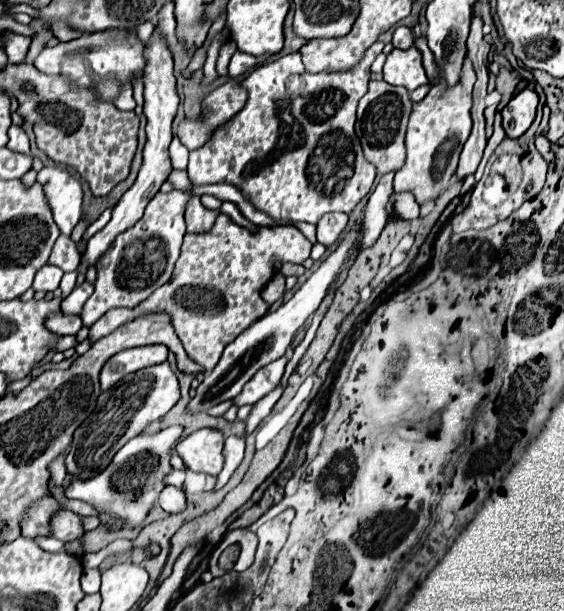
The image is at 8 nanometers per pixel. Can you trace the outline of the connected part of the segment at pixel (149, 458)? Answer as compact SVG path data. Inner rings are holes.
M180 425L166 427L154 435L150 433L136 435L114 455L112 463L104 471L100 471L92 479L84 479L84 481L74 479L66 489L66 497L86 501L100 515L110 515L128 529L142 525L150 509L158 505L158 497L166 487L164 479L166 475L172 473L170 459L176 453L176 445L182 439L182 435L184 435L184 427ZM120 481L122 481L122 489L120 489Z

